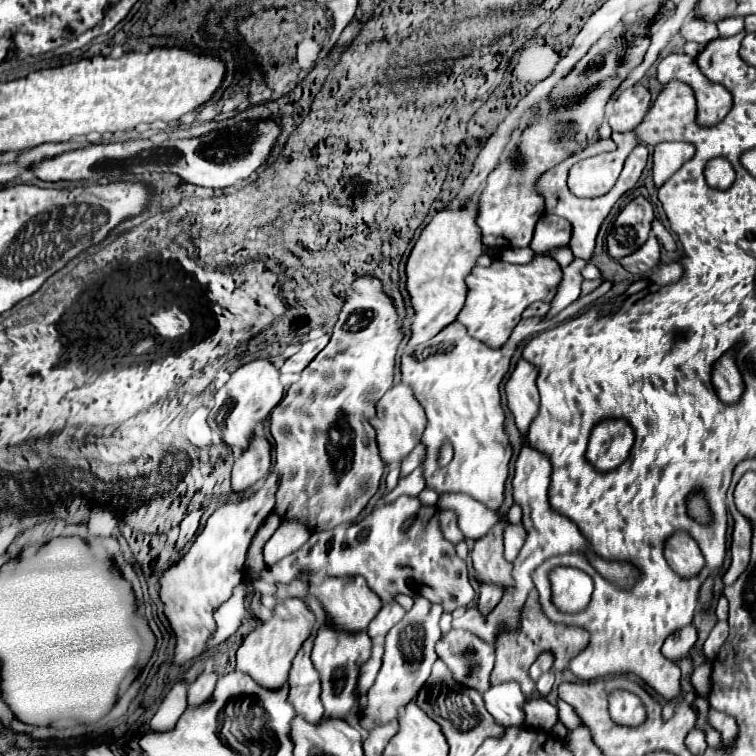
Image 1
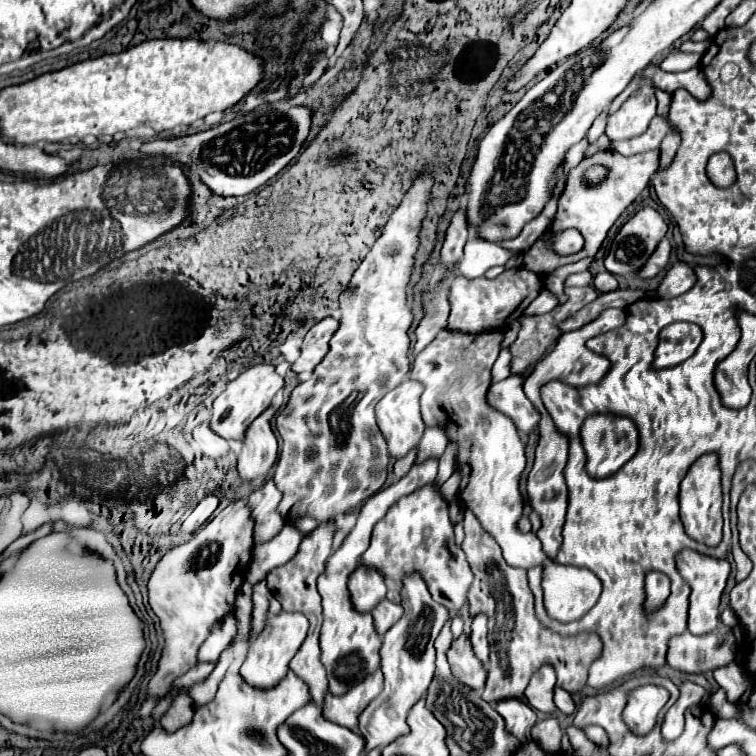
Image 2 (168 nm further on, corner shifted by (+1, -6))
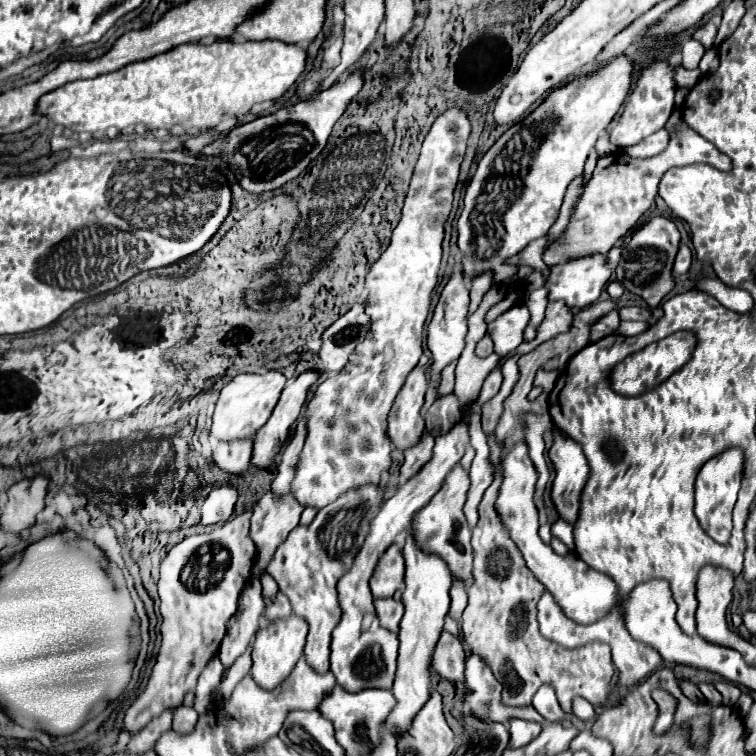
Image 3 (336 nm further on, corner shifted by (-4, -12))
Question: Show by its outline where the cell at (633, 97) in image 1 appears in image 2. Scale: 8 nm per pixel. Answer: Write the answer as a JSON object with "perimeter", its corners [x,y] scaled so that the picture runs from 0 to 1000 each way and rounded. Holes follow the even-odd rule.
{"perimeter":[[[853,108],[824,135],[824,140],[803,159],[800,177],[806,185],[840,183],[856,172],[869,148],[866,119],[864,108]]]}

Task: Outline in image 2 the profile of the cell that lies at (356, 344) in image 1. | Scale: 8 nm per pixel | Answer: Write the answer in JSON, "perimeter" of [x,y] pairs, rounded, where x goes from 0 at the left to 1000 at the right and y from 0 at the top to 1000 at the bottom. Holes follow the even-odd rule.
{"perimeter":[[[557,228],[544,249],[530,262],[528,272],[507,299],[504,312],[470,357],[459,384],[448,392],[451,431],[438,447],[438,463],[417,487],[406,505],[398,505],[382,526],[382,534],[364,553],[366,569],[374,579],[372,603],[364,619],[364,640],[374,653],[390,653],[390,667],[382,672],[380,685],[414,683],[419,690],[433,690],[443,677],[462,677],[504,648],[512,635],[515,598],[509,579],[499,563],[496,534],[522,511],[528,511],[541,492],[541,442],[546,413],[538,405],[538,376],[549,352],[549,336],[557,323],[557,296],[565,286],[565,267],[575,235],[570,228]]]}

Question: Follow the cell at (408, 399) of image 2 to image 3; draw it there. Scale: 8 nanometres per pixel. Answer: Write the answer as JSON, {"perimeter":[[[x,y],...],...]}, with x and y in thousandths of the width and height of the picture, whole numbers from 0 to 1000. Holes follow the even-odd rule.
{"perimeter":[[[548,489],[532,516],[526,519],[521,537],[513,548],[513,577],[526,595],[540,595],[550,590],[563,569],[556,540],[561,537],[561,521],[566,513],[566,500],[561,489]]]}

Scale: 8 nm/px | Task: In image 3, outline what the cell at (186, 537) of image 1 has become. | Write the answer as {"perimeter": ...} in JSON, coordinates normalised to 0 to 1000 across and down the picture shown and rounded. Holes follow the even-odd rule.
{"perimeter":[[[304,643],[283,646],[275,653],[272,664],[267,667],[267,688],[265,688],[265,693],[280,696],[280,693],[299,690],[310,677],[312,659],[315,659],[315,651],[310,646],[304,646]]]}

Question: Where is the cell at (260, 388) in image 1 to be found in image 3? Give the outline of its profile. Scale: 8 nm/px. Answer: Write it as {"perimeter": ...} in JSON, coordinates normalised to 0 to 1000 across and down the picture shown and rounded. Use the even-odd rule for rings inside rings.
{"perimeter":[[[357,489],[352,495],[317,495],[310,503],[304,503],[286,532],[286,545],[283,545],[283,558],[280,558],[280,577],[288,582],[323,582],[333,579],[357,553],[368,524],[376,513],[376,495],[368,489]]]}

